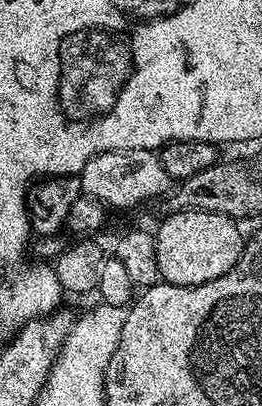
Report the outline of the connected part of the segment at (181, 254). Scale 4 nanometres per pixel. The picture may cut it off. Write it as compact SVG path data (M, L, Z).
M185 210L166 218L155 231L157 270L166 284L197 286L211 282L229 273L244 252L245 237L228 214Z

